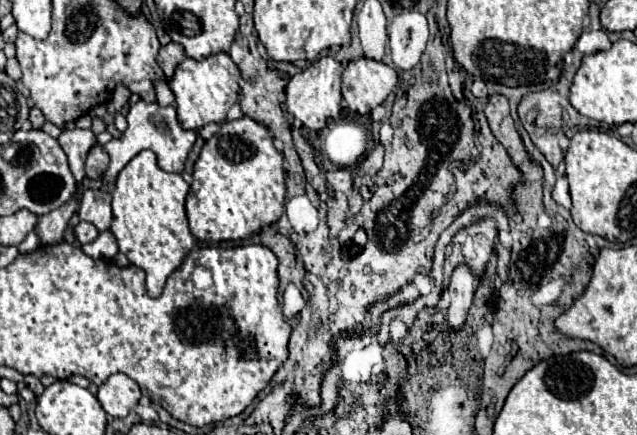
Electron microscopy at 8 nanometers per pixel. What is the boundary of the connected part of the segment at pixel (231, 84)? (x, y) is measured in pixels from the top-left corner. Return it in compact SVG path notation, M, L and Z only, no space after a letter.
M227 53L209 55L203 61L185 59L177 69L173 79L169 81L171 91L177 101L177 119L183 129L199 131L207 123L223 123L227 119L227 111L237 103L239 97L239 69Z

